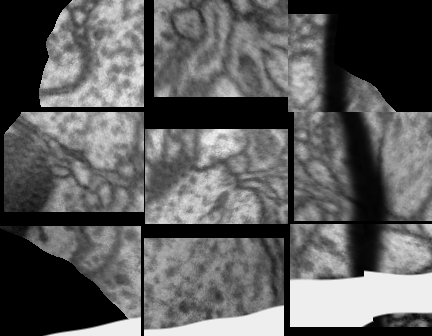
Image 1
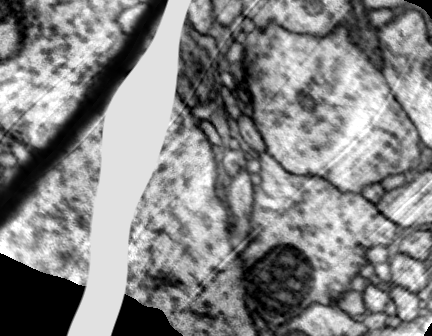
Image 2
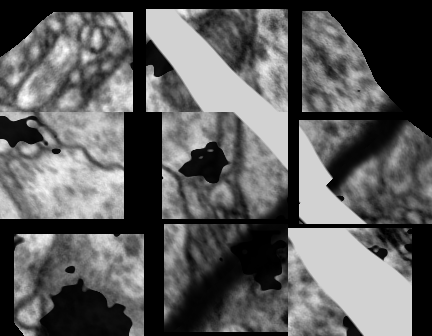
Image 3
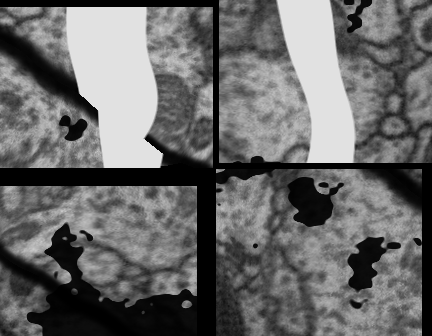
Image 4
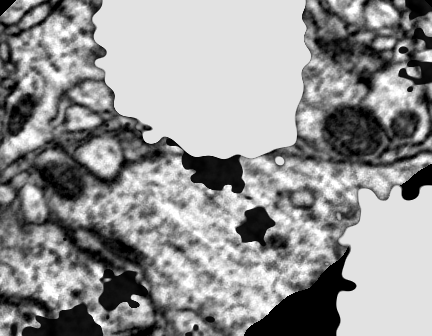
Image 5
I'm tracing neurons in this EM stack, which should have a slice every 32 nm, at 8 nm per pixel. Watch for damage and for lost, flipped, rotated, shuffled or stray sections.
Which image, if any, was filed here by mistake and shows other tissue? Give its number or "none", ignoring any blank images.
none

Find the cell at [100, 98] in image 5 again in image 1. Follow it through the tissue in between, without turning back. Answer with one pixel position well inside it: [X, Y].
[304, 89]

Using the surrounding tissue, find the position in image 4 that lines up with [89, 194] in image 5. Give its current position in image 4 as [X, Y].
[30, 303]

